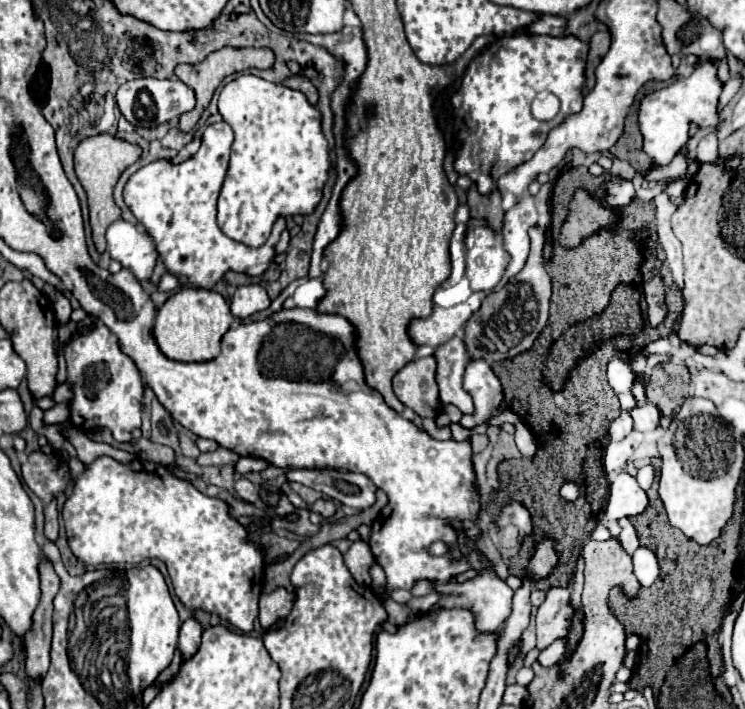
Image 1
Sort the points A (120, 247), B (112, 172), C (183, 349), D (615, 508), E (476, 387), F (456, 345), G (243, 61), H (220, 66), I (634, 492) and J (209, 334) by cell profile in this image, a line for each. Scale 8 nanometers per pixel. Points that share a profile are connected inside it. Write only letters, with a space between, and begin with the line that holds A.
A
B
C J
D I
E
F
G H

